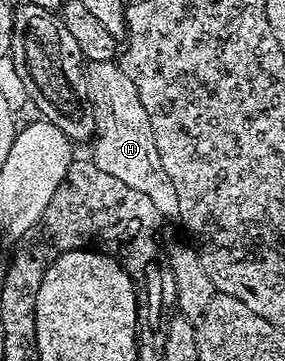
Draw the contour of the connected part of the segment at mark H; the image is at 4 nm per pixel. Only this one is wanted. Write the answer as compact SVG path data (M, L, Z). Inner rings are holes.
M96 61L86 66L87 94L91 102L92 116L95 118L96 135L93 139L93 164L106 174L121 179L126 186L139 190L158 207L161 217L172 218L179 215L178 194L162 166L154 130L149 115L138 95L132 78L120 68L117 61Z

